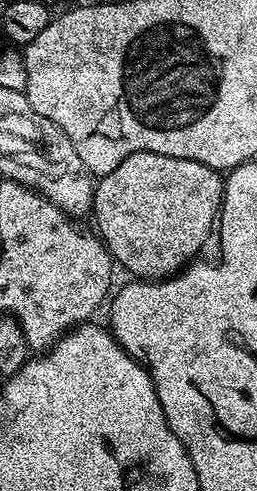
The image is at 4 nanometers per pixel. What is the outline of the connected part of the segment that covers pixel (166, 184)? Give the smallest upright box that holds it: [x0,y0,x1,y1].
[91,152,224,280]

